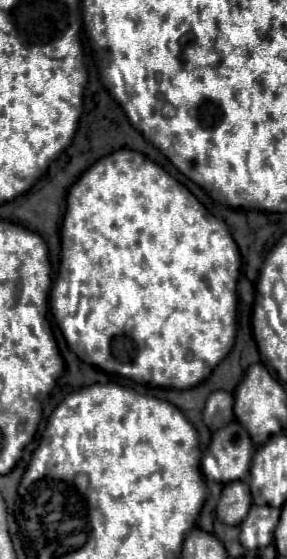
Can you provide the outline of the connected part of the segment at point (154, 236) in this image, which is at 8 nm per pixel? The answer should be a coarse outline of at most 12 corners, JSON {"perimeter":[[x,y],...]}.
{"perimeter":[[143,153],[67,195],[71,349],[191,389],[231,351],[241,256]]}

